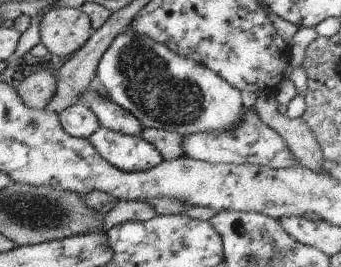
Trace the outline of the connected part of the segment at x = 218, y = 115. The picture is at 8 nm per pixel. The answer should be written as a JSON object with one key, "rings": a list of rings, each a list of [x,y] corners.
{"rings":[[[131,26],[113,38],[96,69],[108,98],[119,104],[143,127],[165,128],[180,136],[197,132],[225,132],[235,128],[245,114],[241,94],[215,72],[191,56],[175,54],[167,44],[135,34]]]}

